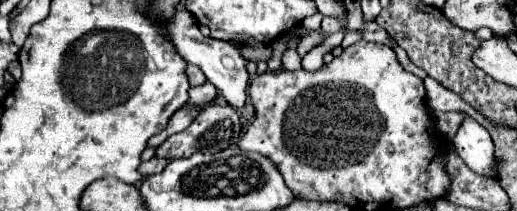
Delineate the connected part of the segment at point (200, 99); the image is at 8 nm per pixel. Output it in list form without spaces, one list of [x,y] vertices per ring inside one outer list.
[[[202,83],[202,85],[198,85],[198,87],[194,87],[192,91],[190,91],[190,101],[188,103],[192,103],[192,105],[208,105],[208,103],[212,103],[214,99],[216,99],[216,87],[212,85],[212,83]]]

